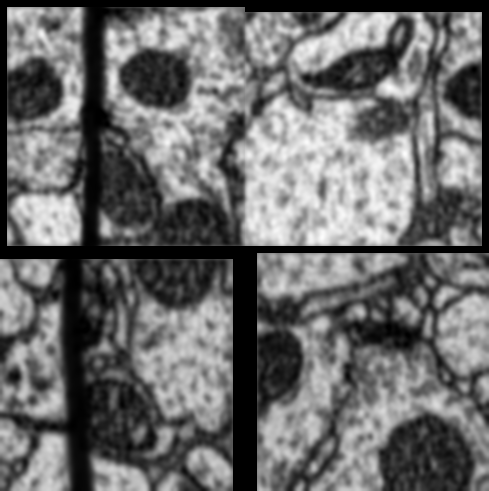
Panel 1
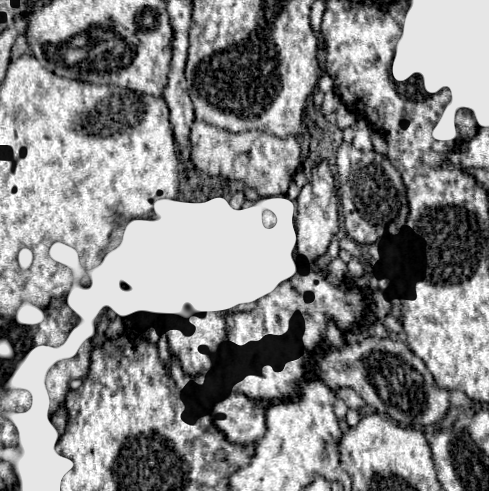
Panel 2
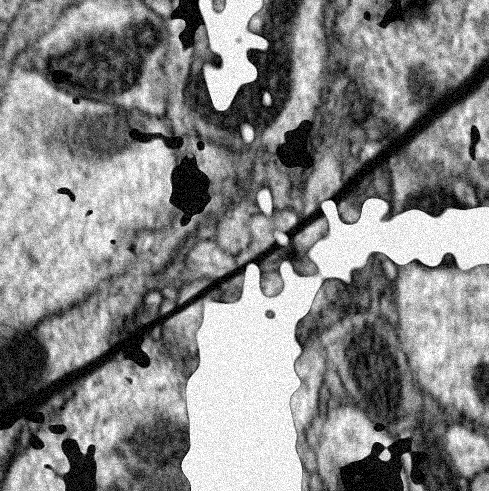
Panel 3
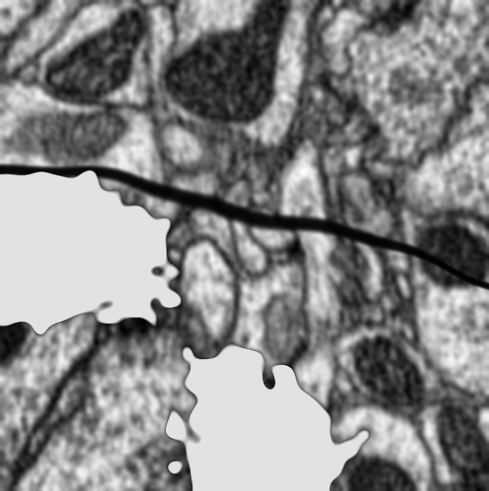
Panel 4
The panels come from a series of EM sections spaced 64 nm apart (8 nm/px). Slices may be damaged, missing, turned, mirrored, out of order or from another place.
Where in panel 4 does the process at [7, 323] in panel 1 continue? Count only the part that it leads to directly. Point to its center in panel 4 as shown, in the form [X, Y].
[253, 257]

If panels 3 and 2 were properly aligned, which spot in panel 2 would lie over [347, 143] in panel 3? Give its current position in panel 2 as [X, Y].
[341, 130]

